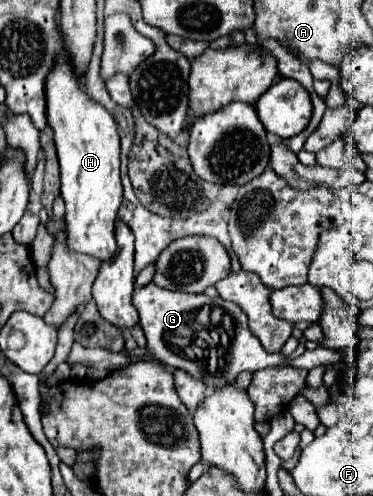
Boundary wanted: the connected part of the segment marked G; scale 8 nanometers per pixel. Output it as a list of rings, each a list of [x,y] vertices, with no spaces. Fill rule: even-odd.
[[[146,284],[134,290],[132,302],[140,314],[140,326],[146,336],[146,350],[160,364],[184,370],[196,380],[202,380],[208,388],[222,388],[232,384],[238,372],[256,372],[268,366],[296,366],[296,368],[314,368],[336,364],[344,360],[342,352],[330,352],[328,348],[306,350],[294,360],[286,360],[282,354],[268,354],[260,340],[250,332],[248,318],[234,302],[226,302],[220,296],[210,298],[206,294],[184,294],[158,288],[156,284]]]

